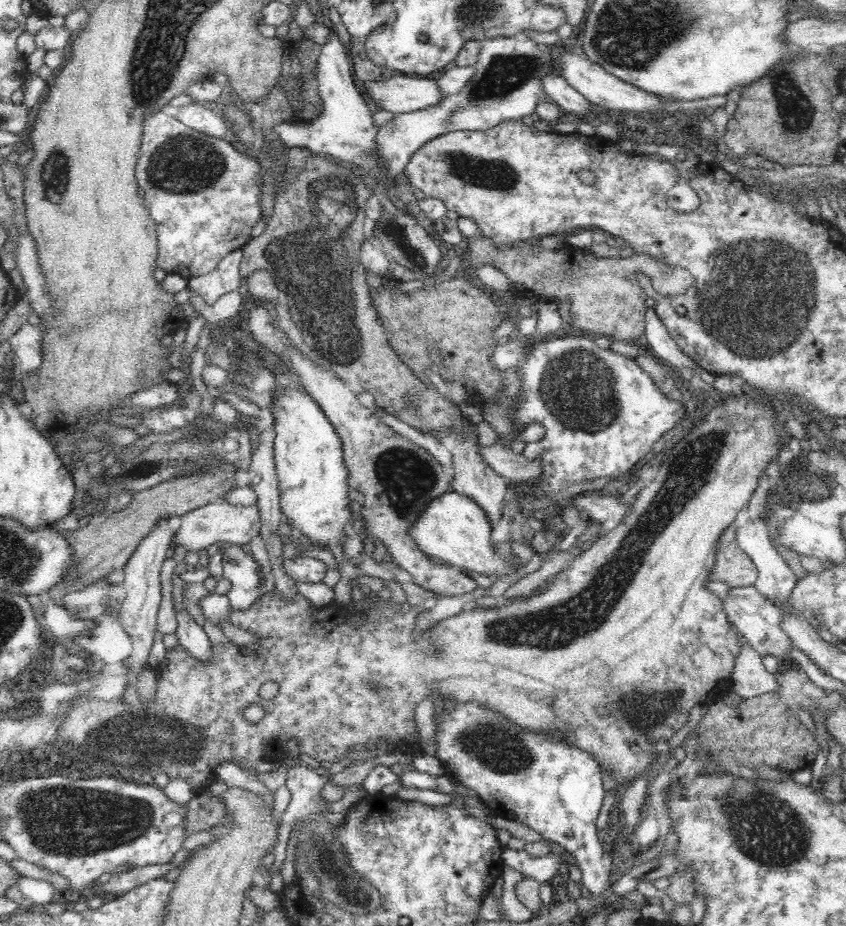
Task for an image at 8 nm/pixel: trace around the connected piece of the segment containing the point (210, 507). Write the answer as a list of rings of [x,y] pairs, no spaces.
[[[220,499],[184,514],[181,517],[181,525],[175,532],[174,542],[178,552],[198,553],[201,550],[208,551],[213,544],[224,546],[248,544],[253,538],[261,536],[260,534],[261,518],[256,504],[242,506],[241,504],[228,504]]]

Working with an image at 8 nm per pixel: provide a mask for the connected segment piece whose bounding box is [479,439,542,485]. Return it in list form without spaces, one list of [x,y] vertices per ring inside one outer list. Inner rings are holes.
[[[496,440],[492,446],[483,446],[479,453],[500,477],[510,484],[528,483],[542,476],[542,467],[538,460],[528,460],[520,453],[513,453],[511,448],[505,448],[502,440]]]

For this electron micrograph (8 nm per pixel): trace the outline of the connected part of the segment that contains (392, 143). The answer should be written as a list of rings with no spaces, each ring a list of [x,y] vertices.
[[[524,37],[487,38],[480,45],[479,60],[473,77],[458,93],[446,95],[434,106],[400,113],[377,132],[376,154],[387,166],[387,174],[396,176],[422,145],[439,135],[460,130],[488,130],[505,120],[520,120],[536,115],[540,101],[547,101],[541,80],[554,72],[551,48]]]

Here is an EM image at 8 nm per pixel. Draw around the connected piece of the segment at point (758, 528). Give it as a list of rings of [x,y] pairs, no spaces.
[[[748,520],[744,526],[736,526],[738,528],[738,547],[752,559],[757,566],[757,581],[755,587],[760,593],[766,596],[766,599],[772,600],[776,605],[785,605],[790,598],[792,589],[799,581],[792,569],[784,561],[784,558],[776,552],[772,540],[770,541],[770,531],[766,530],[764,520]]]

